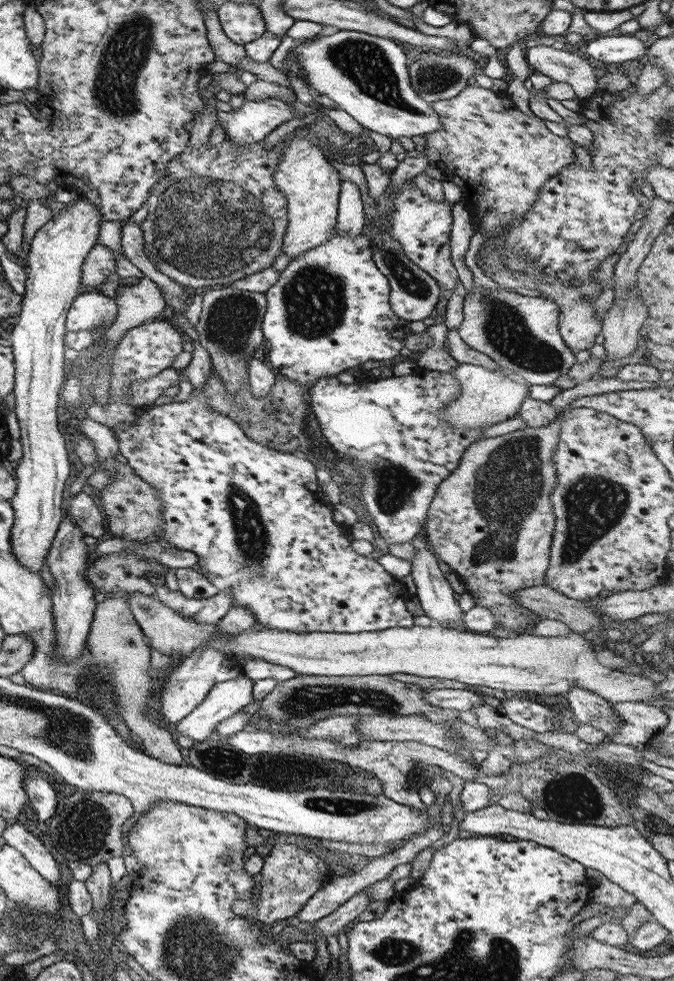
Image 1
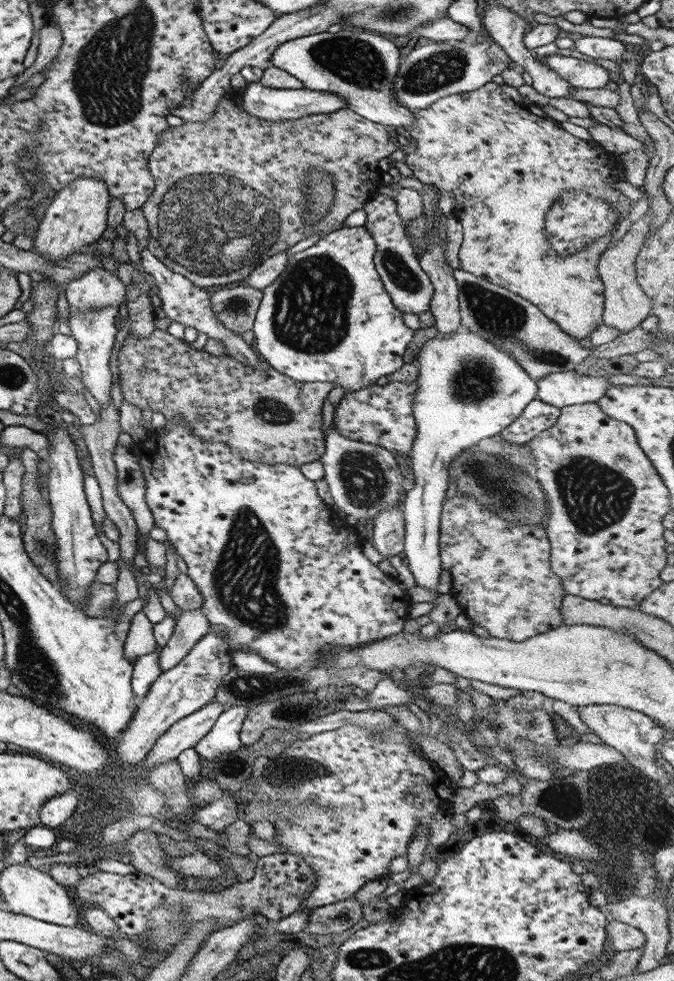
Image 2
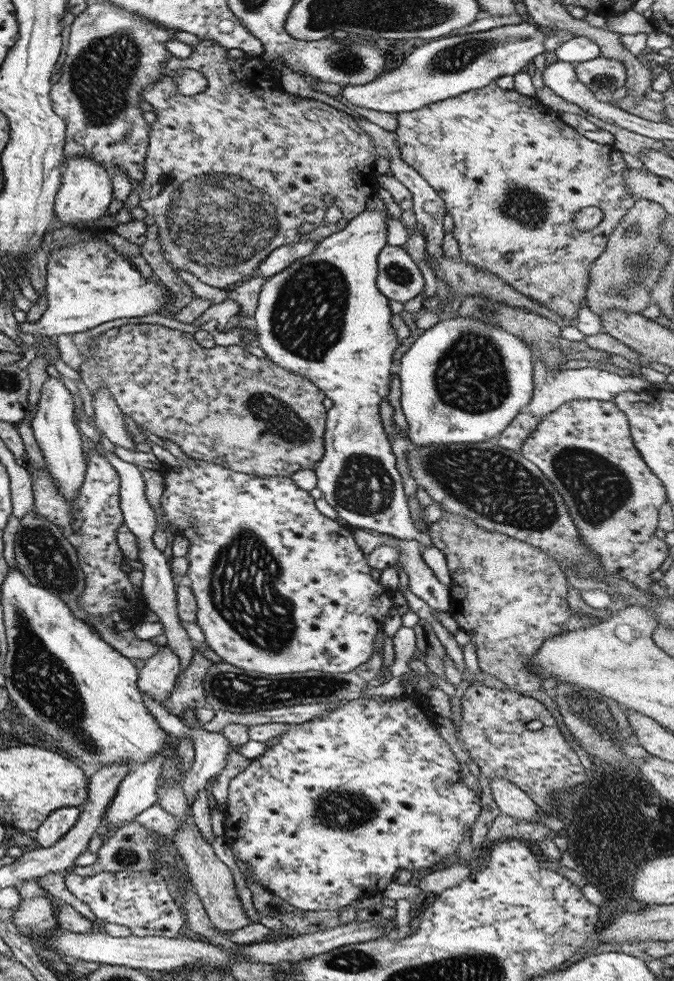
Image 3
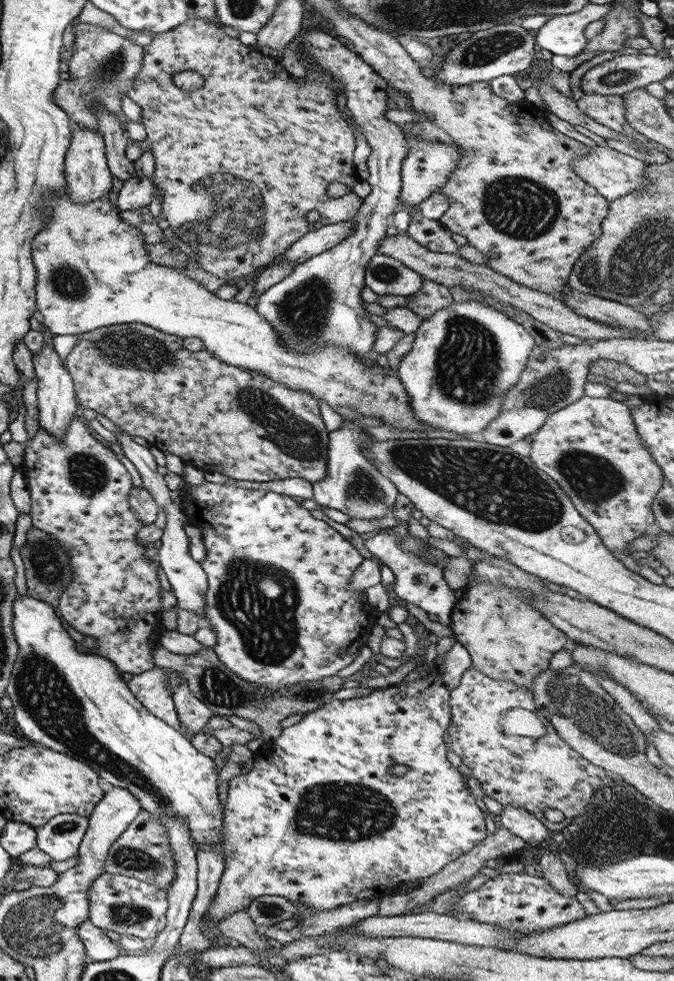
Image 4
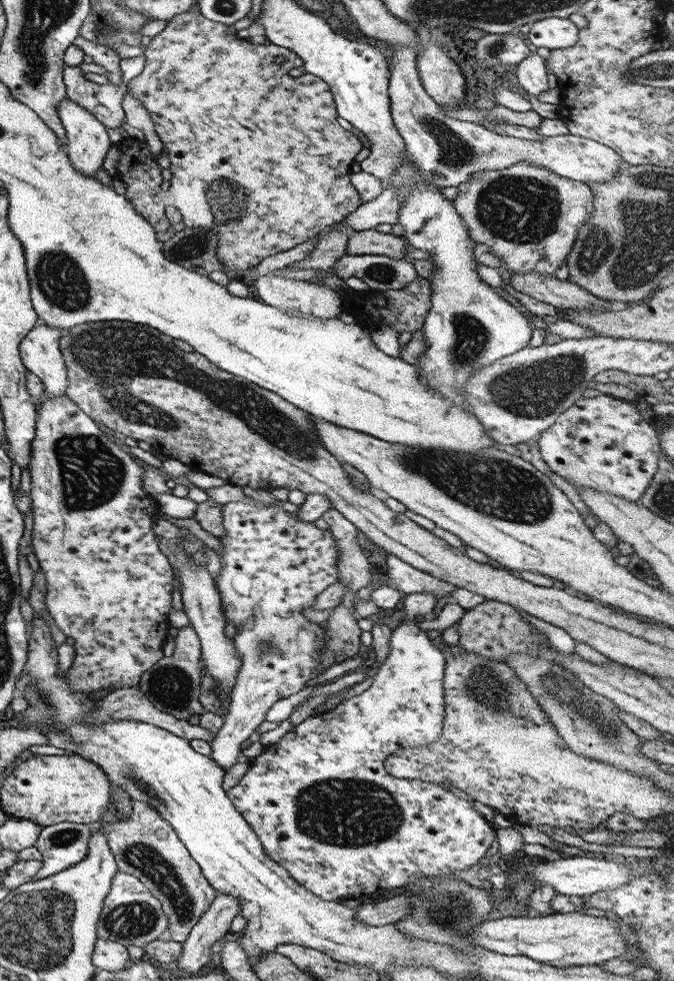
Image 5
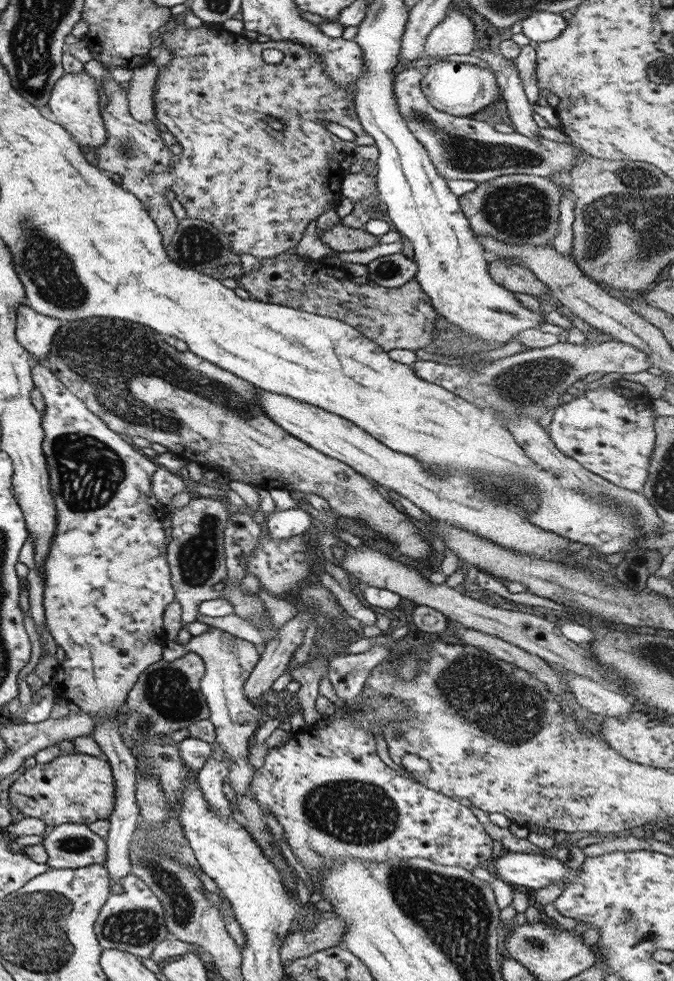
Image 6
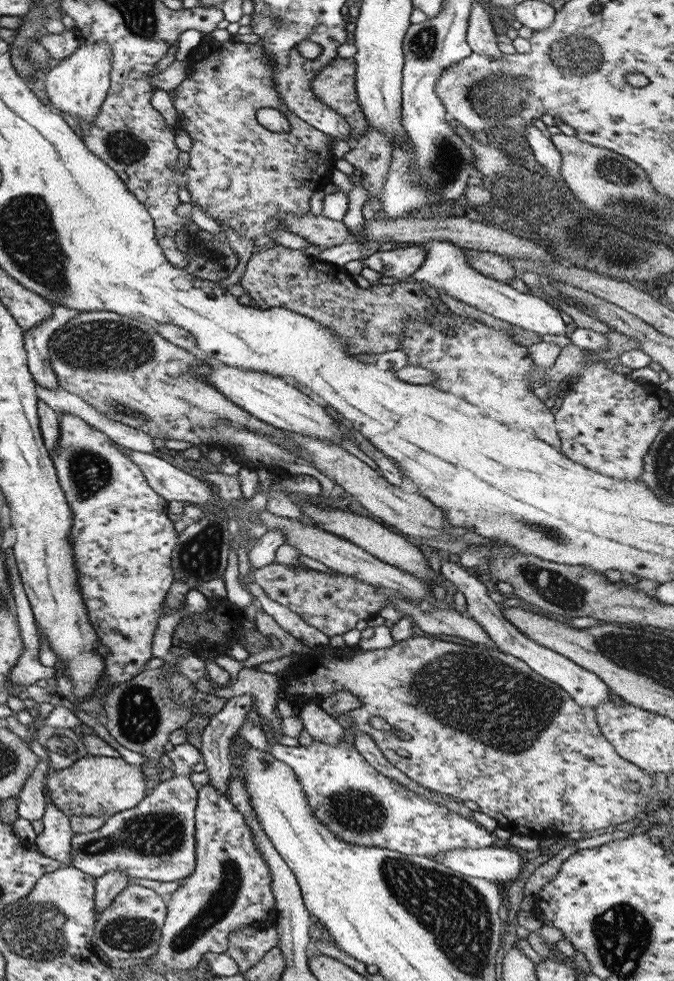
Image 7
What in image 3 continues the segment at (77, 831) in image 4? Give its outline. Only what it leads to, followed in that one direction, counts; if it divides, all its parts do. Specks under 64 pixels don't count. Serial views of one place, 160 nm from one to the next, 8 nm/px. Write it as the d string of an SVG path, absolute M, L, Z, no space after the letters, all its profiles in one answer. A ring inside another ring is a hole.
M64 806L52 810L33 832L35 842L41 848L47 848L67 834L77 820L80 809L74 806Z

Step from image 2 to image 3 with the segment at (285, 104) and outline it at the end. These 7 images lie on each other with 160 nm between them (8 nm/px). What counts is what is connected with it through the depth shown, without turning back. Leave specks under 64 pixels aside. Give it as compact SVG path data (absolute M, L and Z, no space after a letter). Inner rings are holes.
M523 23L431 39L413 49L399 66L383 72L375 80L342 87L341 100L359 108L395 115L417 111L432 102L445 101L491 84L500 76L525 71L526 64L544 51L543 40L545 36L541 28Z

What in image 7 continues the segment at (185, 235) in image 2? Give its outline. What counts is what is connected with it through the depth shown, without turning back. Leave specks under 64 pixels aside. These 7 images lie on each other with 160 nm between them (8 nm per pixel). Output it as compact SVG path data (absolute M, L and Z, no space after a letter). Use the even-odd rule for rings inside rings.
M203 36L199 44L191 49L186 63L186 77L174 88L175 95L170 96L170 100L183 121L178 129L191 137L188 168L181 170L187 177L184 188L189 192L190 202L203 209L217 225L227 226L239 236L251 240L255 251L273 248L276 244L269 233L287 231L277 221L288 215L307 215L311 194L322 190L330 182L330 168L335 161L330 148L335 138L308 125L286 107L272 79L274 66L271 59L264 55L261 45L238 43L233 38L219 42ZM335 55L312 76L310 90L317 100L345 119L355 141L368 129L368 124L357 104L354 76L354 58ZM260 108L281 111L290 124L289 130L286 133L265 130L256 121L255 111Z

